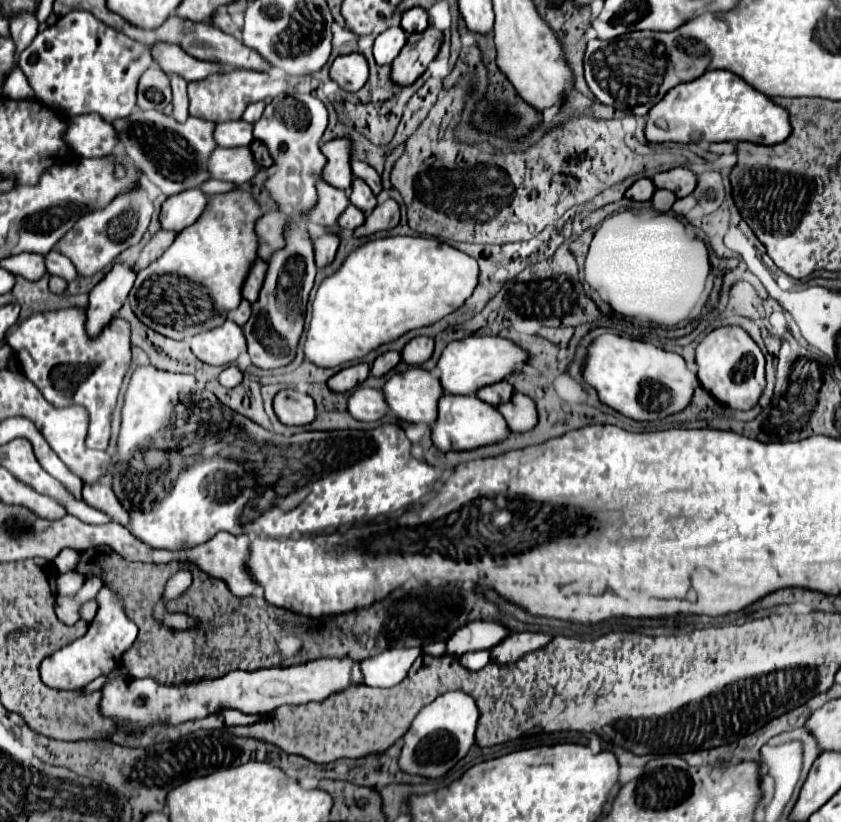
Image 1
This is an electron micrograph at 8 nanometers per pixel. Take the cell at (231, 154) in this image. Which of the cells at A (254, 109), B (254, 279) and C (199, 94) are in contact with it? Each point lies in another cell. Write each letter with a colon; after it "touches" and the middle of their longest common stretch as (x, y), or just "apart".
A: apart
B: apart
C: apart

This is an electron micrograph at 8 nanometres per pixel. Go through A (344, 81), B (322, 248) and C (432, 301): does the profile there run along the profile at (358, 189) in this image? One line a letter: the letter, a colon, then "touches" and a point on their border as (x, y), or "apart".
A: apart
B: apart
C: apart

